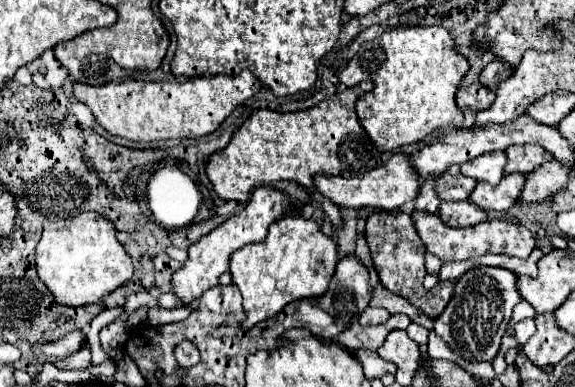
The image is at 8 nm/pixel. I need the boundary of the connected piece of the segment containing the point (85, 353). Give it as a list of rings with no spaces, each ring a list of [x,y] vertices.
[[[83,346],[77,354],[69,358],[57,358],[53,364],[61,370],[85,370],[91,366],[91,350],[89,346]]]

